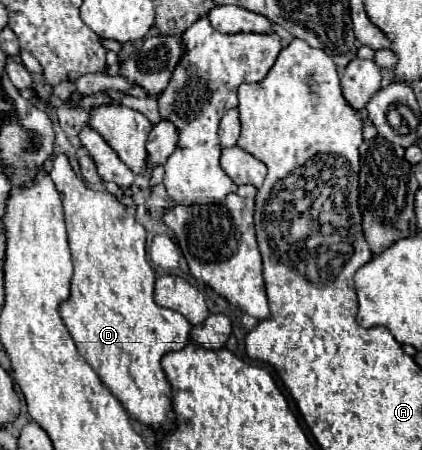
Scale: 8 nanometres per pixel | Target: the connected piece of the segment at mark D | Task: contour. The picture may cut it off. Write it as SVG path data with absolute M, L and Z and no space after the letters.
M67 154L53 158L49 178L53 180L65 208L65 224L75 268L71 278L71 294L65 302L61 302L59 314L67 330L71 332L79 354L91 364L91 368L99 374L103 384L123 404L123 408L147 428L171 430L175 418L171 404L171 386L159 366L159 360L163 354L181 350L189 342L191 324L179 312L163 308L153 300L155 272L147 260L145 228L111 192L91 190L87 182L83 182L83 178L73 172Z

